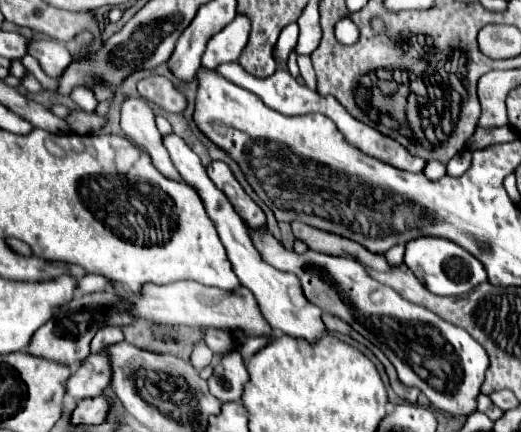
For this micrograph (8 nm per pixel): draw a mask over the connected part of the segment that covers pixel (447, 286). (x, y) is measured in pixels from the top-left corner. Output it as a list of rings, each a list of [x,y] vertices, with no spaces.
[[[417,238],[409,242],[403,260],[407,268],[417,276],[417,280],[421,280],[427,290],[439,296],[467,294],[475,286],[487,282],[487,272],[481,266],[481,262],[477,262],[477,258],[473,258],[467,250],[461,250],[461,246],[445,238]]]

